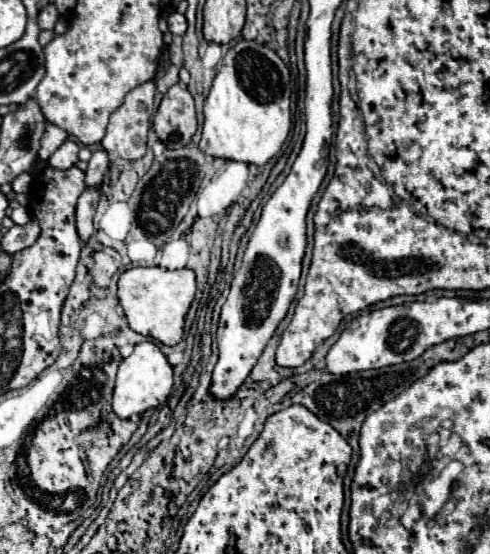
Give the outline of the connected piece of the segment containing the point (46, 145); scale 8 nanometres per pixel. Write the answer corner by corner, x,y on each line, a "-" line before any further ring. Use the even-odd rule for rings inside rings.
46,122
46,132
44,132
42,140
40,140
40,152
38,152
40,160
46,162
46,160
50,158
50,154
52,154
66,138
68,138
68,134
66,134
62,128

